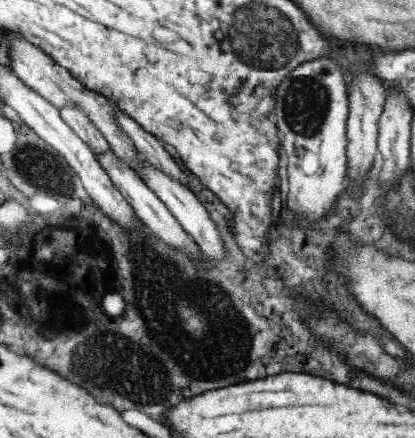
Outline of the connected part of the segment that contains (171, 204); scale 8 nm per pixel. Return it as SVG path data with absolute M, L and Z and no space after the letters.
M143 156L139 160L140 176L146 183L146 186L156 194L156 196L166 205L166 208L174 215L178 224L183 230L198 244L201 252L212 259L222 260L226 257L227 249L224 241L220 237L216 224L210 219L205 206L192 193L190 188L182 185L178 179L172 179L170 175L156 169L150 162L147 162Z

